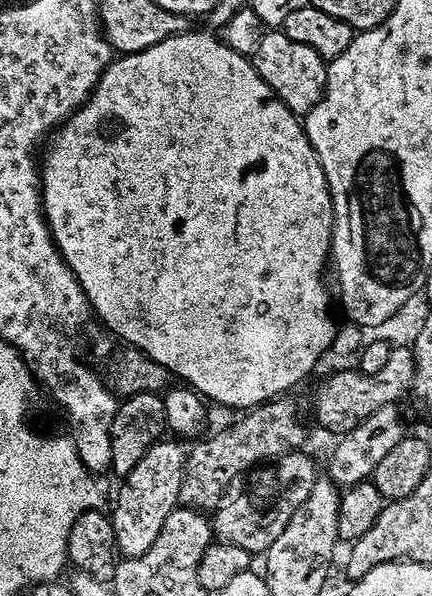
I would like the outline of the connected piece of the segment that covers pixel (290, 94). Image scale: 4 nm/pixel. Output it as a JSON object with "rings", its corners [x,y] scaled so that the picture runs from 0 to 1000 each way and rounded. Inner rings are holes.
{"rings":[[[616,50],[609,69],[600,69],[600,82],[581,94],[586,112],[618,136],[618,143],[674,183],[678,191],[704,196],[731,173],[743,168],[752,154],[755,101],[720,82],[720,76],[692,76],[692,69],[674,69],[657,50]]]}

